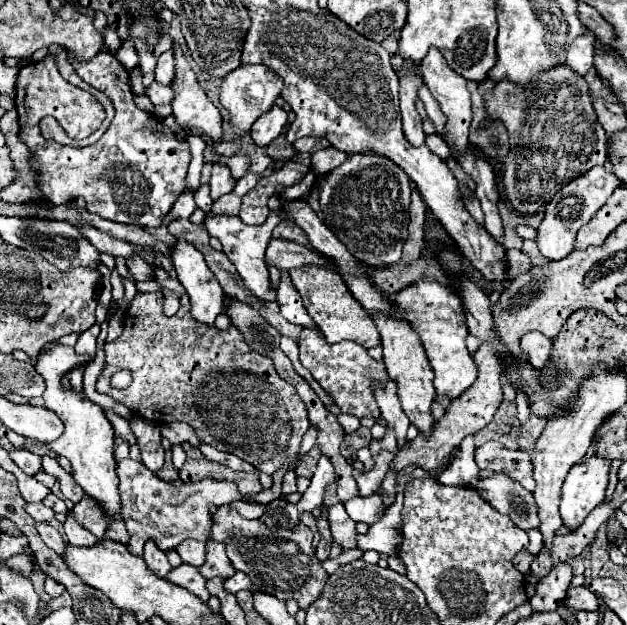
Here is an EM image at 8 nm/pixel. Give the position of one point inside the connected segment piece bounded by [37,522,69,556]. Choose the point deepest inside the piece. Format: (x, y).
(51, 537)

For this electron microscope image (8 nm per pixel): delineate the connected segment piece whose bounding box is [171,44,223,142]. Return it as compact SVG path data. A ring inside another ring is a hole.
M173 44L173 52L175 52L177 70L175 70L175 80L171 84L175 92L175 100L171 106L173 106L173 116L177 124L189 130L197 128L213 142L221 142L223 128L221 128L221 114L217 106L201 90L197 76L191 70L189 62L185 60L179 44Z

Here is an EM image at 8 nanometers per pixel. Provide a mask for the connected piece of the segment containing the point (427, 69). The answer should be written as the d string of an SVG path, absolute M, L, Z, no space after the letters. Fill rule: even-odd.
M431 48L427 52L427 56L421 60L421 78L425 82L425 86L429 88L429 92L433 94L433 98L439 102L443 114L447 116L447 130L445 130L445 138L447 144L451 148L457 150L465 150L469 144L469 126L473 120L471 114L471 98L469 98L469 90L467 90L467 80L463 80L445 60L443 54L437 48Z

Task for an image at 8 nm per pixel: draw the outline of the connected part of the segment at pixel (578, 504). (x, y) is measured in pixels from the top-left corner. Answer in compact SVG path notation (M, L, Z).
M595 454L591 458L583 458L583 462L577 462L569 470L563 482L559 506L565 526L581 526L587 514L603 502L609 484L609 470L611 462Z

